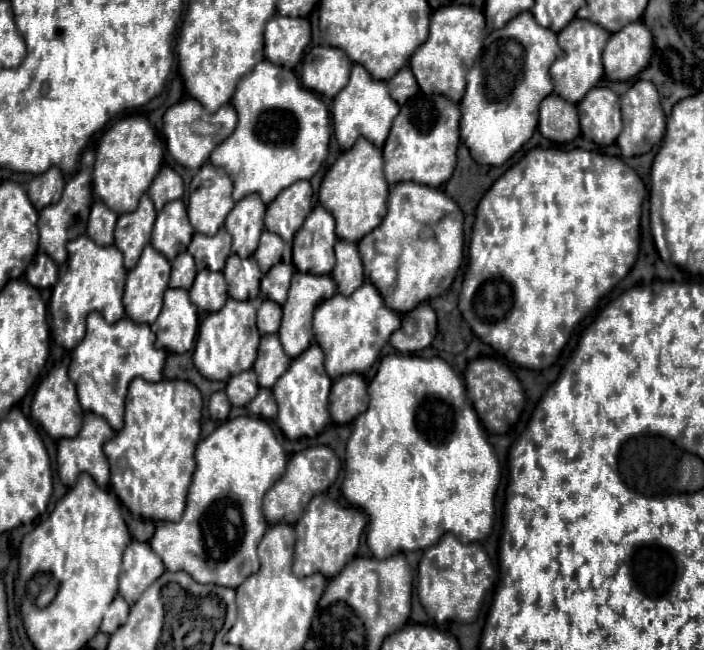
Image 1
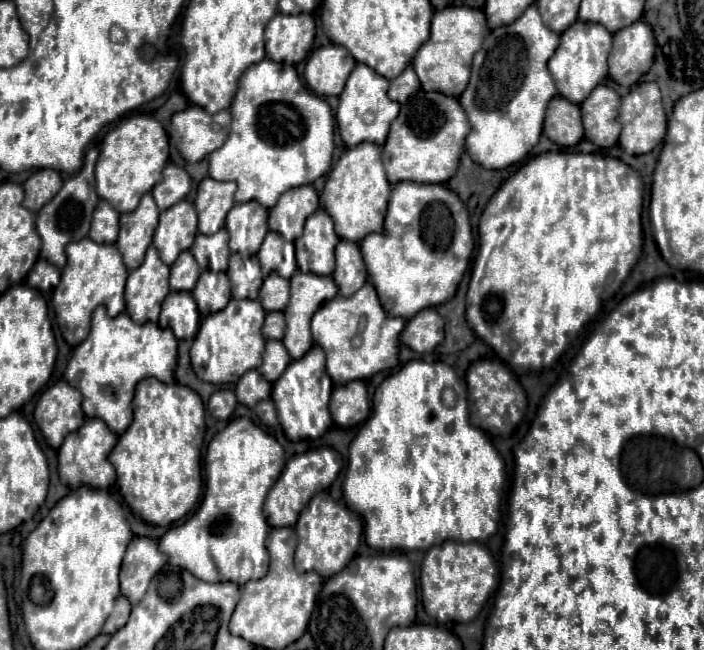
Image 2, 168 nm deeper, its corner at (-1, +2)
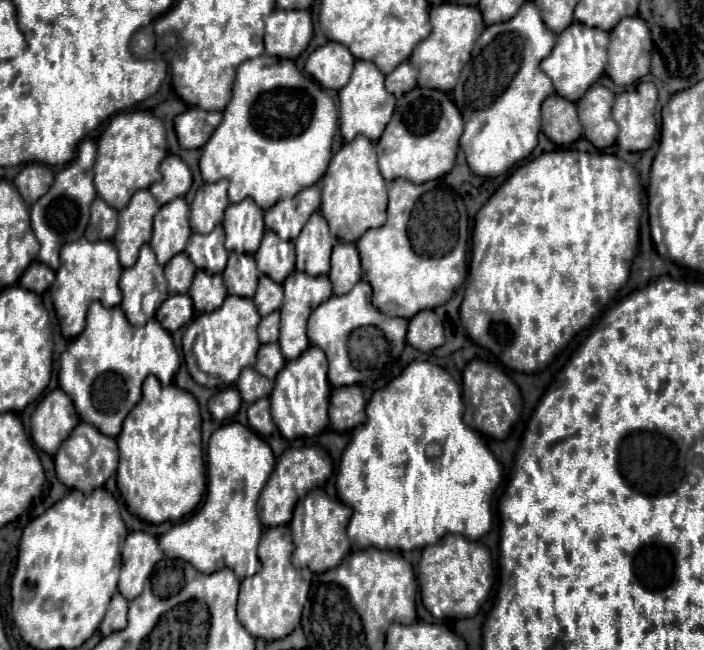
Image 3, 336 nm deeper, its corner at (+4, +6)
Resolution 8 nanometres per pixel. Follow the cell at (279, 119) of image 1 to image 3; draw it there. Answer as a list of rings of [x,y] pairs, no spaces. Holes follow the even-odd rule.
[[[268,54],[246,60],[238,68],[234,94],[224,110],[222,124],[214,130],[214,134],[202,148],[202,178],[204,182],[218,182],[226,178],[230,180],[230,202],[252,198],[262,210],[268,210],[278,200],[294,196],[296,192],[310,184],[316,184],[324,176],[332,156],[332,138],[336,132],[336,122],[338,110],[332,98],[310,76],[300,74],[292,60],[282,60]]]

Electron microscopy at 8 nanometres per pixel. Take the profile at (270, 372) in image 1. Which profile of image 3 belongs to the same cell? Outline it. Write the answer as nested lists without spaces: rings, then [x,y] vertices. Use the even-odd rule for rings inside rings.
[[[262,344],[258,350],[258,360],[254,370],[262,376],[266,376],[268,380],[274,380],[274,376],[284,368],[286,358],[282,356],[278,344]]]

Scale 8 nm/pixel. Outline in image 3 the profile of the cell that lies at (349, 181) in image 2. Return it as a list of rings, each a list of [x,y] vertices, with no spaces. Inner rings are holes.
[[[356,136],[332,156],[320,186],[320,212],[326,216],[332,236],[344,242],[356,242],[366,230],[378,228],[386,222],[386,182],[378,170],[376,148],[366,136]]]

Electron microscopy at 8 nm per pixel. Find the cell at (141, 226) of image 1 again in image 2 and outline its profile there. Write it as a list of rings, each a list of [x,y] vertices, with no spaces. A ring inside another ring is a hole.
[[[145,194],[141,198],[137,210],[121,214],[121,232],[117,248],[129,270],[139,268],[139,264],[143,262],[143,256],[153,240],[157,220],[159,220],[159,208],[151,194]]]

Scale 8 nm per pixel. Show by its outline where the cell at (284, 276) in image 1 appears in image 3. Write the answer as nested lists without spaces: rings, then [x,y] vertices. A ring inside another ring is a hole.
[[[260,276],[254,302],[258,306],[260,316],[268,316],[270,312],[278,310],[282,304],[282,284],[270,280],[268,276]]]

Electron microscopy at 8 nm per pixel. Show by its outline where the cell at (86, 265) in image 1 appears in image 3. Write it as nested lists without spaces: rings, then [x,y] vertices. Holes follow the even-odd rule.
[[[78,238],[62,246],[60,268],[56,270],[56,282],[50,288],[50,296],[52,296],[64,338],[76,338],[82,332],[90,302],[100,300],[106,308],[120,304],[122,300],[122,294],[118,288],[120,274],[122,274],[122,266],[118,262],[118,252],[110,240],[90,242],[86,238]]]

